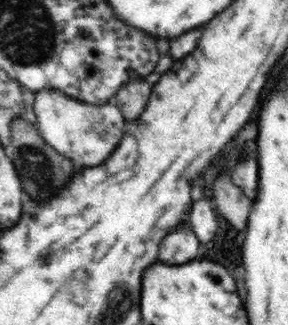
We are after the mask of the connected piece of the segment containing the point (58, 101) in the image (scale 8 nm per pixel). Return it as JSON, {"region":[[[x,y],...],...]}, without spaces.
{"region":[[[57,89],[34,92],[36,127],[50,148],[73,161],[77,167],[92,167],[105,162],[123,138],[127,120],[113,102],[95,105],[67,96]]]}

